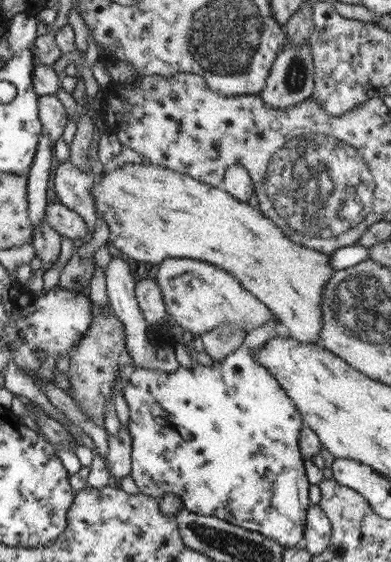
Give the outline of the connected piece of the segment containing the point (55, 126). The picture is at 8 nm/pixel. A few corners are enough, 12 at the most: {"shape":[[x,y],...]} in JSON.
{"shape":[[51,94],[37,98],[37,115],[50,142],[62,136],[67,115]]}

